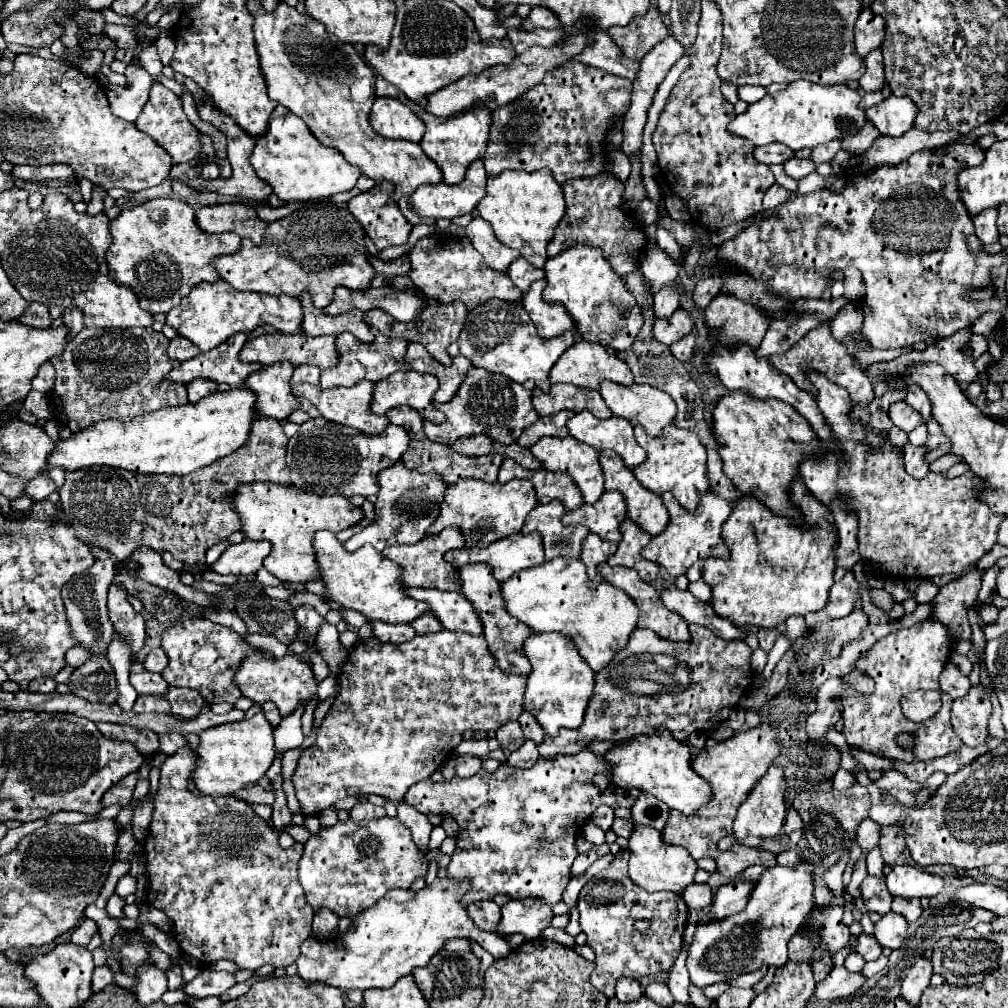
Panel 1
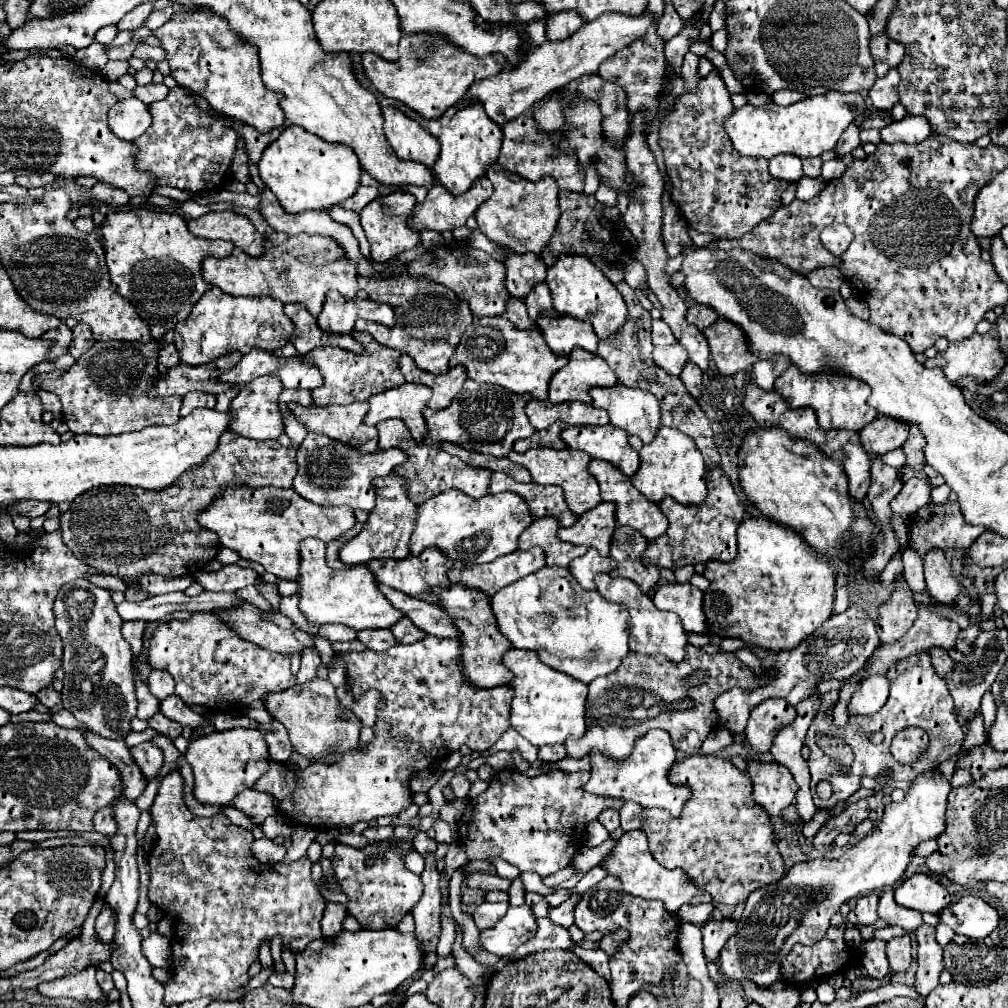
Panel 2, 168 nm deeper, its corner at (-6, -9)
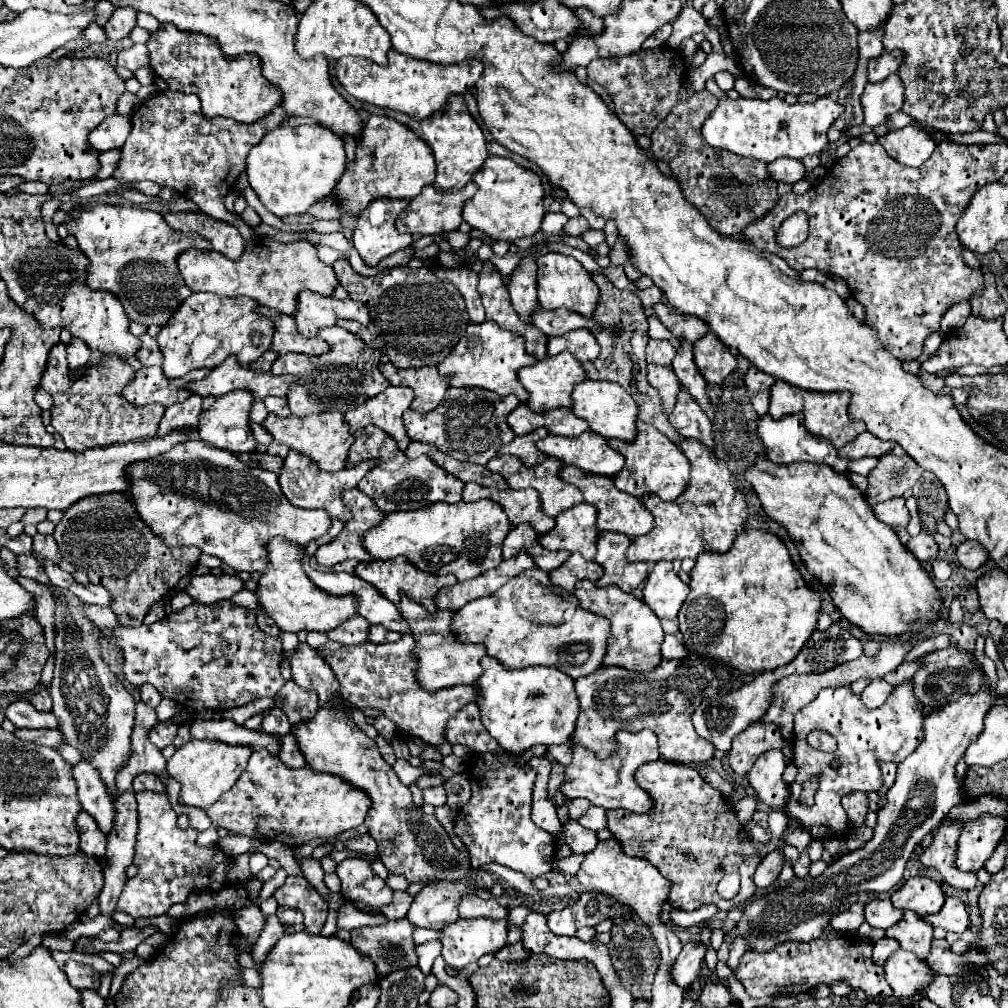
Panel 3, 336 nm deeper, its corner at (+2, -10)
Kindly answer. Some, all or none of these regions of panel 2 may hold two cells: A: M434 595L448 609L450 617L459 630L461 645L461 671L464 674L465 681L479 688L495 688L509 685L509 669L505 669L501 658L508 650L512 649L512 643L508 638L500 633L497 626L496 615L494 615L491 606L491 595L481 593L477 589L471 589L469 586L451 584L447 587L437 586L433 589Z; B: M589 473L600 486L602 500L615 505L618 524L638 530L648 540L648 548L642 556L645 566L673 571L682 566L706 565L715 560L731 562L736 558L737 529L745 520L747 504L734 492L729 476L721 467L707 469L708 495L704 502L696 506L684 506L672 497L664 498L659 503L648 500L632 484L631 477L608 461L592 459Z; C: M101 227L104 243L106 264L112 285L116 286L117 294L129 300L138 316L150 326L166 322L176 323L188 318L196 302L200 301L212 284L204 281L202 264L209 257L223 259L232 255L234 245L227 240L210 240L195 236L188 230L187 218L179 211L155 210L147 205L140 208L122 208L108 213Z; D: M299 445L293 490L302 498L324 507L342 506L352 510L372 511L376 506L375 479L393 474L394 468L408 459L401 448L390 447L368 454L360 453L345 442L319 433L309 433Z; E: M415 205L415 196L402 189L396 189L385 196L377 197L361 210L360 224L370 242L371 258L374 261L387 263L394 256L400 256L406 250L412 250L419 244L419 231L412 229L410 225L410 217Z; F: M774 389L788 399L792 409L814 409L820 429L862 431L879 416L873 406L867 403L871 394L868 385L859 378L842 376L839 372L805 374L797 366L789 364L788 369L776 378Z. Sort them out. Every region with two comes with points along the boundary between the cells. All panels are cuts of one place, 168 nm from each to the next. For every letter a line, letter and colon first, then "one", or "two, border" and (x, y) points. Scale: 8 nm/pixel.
A: one
B: two, border (658, 503), (657, 506), (667, 519), (668, 524), (662, 534), (649, 542)
C: one
D: one
E: one
F: one

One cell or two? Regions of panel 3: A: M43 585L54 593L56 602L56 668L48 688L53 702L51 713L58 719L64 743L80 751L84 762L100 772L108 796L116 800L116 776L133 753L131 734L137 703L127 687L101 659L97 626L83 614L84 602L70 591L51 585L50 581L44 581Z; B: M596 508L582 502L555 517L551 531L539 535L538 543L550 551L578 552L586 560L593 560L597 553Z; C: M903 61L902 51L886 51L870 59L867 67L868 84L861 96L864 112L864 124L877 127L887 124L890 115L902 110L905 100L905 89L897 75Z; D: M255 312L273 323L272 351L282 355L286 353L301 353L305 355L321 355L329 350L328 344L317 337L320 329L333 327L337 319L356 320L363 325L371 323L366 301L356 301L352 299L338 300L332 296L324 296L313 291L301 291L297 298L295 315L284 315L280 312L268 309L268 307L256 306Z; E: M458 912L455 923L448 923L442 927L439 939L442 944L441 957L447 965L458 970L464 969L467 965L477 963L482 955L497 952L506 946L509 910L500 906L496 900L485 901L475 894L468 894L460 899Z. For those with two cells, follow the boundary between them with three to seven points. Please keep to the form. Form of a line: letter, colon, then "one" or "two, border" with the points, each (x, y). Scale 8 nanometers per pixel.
A: one
B: one
C: two, border (896, 74), (892, 73), (878, 82), (869, 83)
D: two, border (294, 316), (295, 327), (303, 336), (316, 336)
E: two, border (458, 916), (482, 917), (506, 920)

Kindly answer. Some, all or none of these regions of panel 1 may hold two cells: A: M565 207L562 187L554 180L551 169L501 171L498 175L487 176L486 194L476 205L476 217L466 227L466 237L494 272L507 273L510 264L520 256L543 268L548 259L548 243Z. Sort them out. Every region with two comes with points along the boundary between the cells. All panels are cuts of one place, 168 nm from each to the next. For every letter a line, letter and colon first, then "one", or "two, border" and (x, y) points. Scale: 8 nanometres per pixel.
A: two, border (476, 213), (489, 224), (493, 234), (501, 242), (515, 248), (521, 255)

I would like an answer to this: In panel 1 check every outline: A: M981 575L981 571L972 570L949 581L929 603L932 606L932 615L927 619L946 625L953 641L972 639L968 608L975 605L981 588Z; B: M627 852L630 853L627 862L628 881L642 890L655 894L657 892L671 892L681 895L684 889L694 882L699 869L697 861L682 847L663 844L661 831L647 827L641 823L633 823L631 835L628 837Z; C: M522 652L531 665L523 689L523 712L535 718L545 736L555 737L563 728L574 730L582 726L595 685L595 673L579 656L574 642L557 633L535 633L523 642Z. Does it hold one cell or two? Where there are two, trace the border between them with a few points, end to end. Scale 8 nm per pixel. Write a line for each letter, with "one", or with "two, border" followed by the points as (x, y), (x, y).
A: one
B: one
C: one

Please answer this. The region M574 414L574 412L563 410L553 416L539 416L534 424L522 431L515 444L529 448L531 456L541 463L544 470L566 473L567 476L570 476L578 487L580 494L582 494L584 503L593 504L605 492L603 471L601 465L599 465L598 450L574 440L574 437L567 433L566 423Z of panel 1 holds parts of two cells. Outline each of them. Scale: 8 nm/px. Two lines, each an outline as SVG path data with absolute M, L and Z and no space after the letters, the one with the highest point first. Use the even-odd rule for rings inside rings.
M563 410L553 416L539 416L539 419L534 424L522 431L515 444L530 448L542 437L567 437L569 434L567 433L566 423L574 414L574 412Z
M570 434L567 437L542 437L541 440L530 446L529 451L531 456L541 463L544 470L566 473L567 476L570 476L576 487L578 487L580 494L582 494L584 503L593 504L605 492L603 488L603 471L598 460L598 450L574 440L574 437L571 437Z

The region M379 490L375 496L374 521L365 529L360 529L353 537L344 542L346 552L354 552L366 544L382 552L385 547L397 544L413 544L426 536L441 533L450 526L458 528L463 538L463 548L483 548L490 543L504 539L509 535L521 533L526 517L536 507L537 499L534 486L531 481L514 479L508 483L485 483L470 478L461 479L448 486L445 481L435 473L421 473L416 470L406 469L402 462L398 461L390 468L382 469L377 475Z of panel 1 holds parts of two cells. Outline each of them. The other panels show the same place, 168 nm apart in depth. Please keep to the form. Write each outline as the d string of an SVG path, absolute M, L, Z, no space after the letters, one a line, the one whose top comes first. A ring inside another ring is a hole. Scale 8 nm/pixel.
M400 461L390 468L382 469L377 479L379 490L373 503L374 521L344 542L346 552L352 553L366 544L382 552L385 547L391 545L413 544L424 539L427 529L439 513L440 502L448 487L448 484L435 473L406 469Z
M461 479L447 487L440 502L439 513L427 529L427 536L455 526L462 534L463 548L483 548L509 535L521 533L526 517L536 504L536 493L531 481L514 479L502 484Z

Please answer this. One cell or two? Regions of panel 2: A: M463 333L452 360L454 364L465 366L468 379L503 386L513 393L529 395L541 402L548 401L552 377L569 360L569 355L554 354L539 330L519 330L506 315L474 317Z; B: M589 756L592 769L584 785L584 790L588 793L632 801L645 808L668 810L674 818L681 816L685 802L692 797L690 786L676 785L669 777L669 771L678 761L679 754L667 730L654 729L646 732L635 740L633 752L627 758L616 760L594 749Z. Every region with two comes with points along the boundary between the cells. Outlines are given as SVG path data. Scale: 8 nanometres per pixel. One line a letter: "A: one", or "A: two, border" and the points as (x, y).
A: one
B: one

